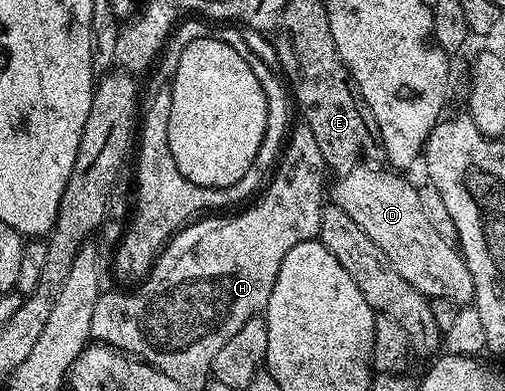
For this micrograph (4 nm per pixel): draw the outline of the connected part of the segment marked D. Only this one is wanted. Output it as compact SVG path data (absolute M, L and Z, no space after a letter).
M386 168L354 169L347 171L352 173L344 172L344 177L332 189L330 186L329 197L333 204L346 211L357 227L385 251L385 259L397 267L397 275L401 275L405 283L429 299L449 299L460 307L470 306L475 299L473 275L469 275L462 252L452 242L441 239L430 225L421 208L418 188L403 178L406 176Z

